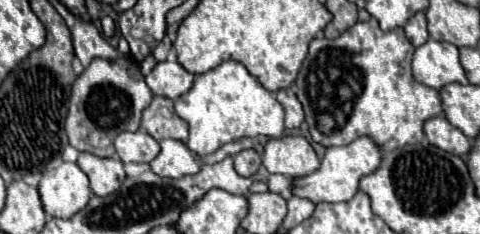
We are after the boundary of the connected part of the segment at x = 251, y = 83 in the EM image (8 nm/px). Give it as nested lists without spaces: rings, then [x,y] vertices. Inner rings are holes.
[[[225,61],[203,75],[195,75],[193,87],[175,101],[175,113],[189,123],[187,147],[199,157],[211,155],[221,145],[243,137],[281,137],[285,131],[285,111],[281,103],[237,61]]]

